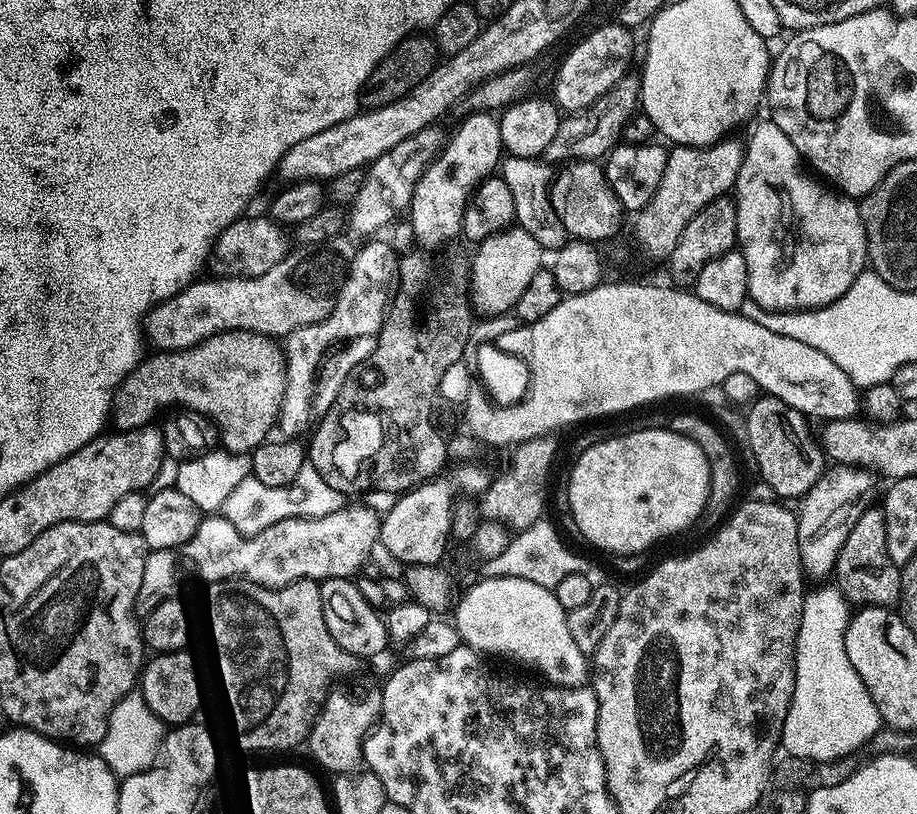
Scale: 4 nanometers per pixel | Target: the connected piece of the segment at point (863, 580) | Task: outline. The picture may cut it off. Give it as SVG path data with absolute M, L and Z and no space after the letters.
M865 507L862 518L854 522L854 530L846 538L846 542L840 548L836 559L834 577L836 576L838 587L844 593L845 598L856 606L892 606L900 598L901 565L892 561L888 553L888 519L884 516L883 507Z

